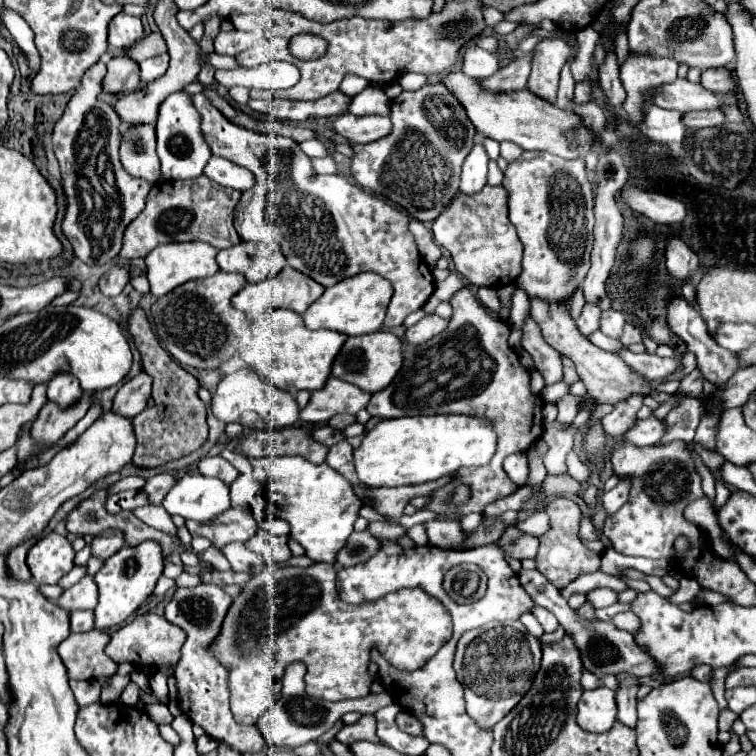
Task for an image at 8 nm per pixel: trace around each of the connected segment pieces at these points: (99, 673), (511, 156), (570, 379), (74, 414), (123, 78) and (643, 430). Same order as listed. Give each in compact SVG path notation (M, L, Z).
M92 629L90 633L72 633L58 653L68 669L70 679L98 679L110 677L118 671L118 665L104 653L110 635L106 631Z
M500 143L500 155L506 161L516 161L522 155L522 149L518 145L514 145L514 143Z
M562 355L562 365L564 365L564 383L576 383L578 381L578 373L574 369L574 363Z
M82 391L82 397L68 407L60 407L54 401L46 401L36 421L32 423L32 437L48 447L54 445L76 421L80 421L92 405L92 393Z
M120 55L120 57L112 57L108 61L108 73L102 79L102 91L106 93L130 93L138 87L140 79L138 79L138 65L132 63L128 57Z
M656 417L636 419L634 427L628 429L624 435L626 441L630 441L632 445L638 445L638 447L654 445L660 437L662 437L662 421L658 421Z

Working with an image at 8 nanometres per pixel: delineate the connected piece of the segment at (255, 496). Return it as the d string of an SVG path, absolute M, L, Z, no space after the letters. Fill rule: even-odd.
M278 455L278 457L262 457L262 459L254 459L252 461L252 465L254 465L254 477L256 477L256 481L260 484L261 488L268 489L268 498L266 494L263 494L263 489L260 494L256 492L252 492L249 490L248 492L242 492L242 498L247 502L247 505L231 505L233 507L236 506L244 506L246 509L251 511L254 519L258 522L258 526L264 528L265 517L274 516L274 517L282 517L282 519L286 519L288 523L290 523L290 537L294 537L304 549L306 549L306 557L310 557L312 561L324 561L324 563L336 563L336 555L338 555L338 551L346 545L346 541L348 541L348 537L352 535L352 531L354 531L354 521L358 519L358 509L362 507L362 501L356 497L356 493L354 493L354 489L352 489L352 483L350 481L346 481L338 471L334 471L332 467L328 467L326 463L322 463L322 465L314 465L314 463L310 463L310 461L306 461L304 457L298 457L298 455Z

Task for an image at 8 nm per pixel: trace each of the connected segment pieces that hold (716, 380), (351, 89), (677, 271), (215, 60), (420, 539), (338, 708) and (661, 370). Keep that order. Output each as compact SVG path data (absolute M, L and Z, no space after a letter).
M672 297L666 305L666 319L668 319L668 325L672 329L672 333L676 333L688 347L690 353L696 355L696 361L698 361L698 369L702 371L702 375L714 383L716 387L726 383L736 371L738 371L738 361L734 361L734 353L722 349L714 337L708 333L708 327L706 327L706 321L702 319L702 315L698 313L698 309L694 305L690 305L684 297Z
M350 75L350 77L346 77L346 81L342 81L340 91L346 93L346 95L350 95L350 97L354 97L354 95L358 95L362 89L366 89L366 87L368 87L368 83L366 83L364 79Z
M670 237L664 257L666 257L666 267L670 275L674 275L676 279L692 277L698 269L698 257L688 247L688 243L680 237Z
M212 53L206 57L212 66L216 69L238 69L240 63L236 61L236 57L228 55L218 55L217 53Z
M414 525L414 527L408 529L406 533L408 533L408 537L410 537L416 545L428 545L428 535L426 535L426 531L424 531L422 525Z
M294 663L290 665L290 669L286 669L286 677L282 681L282 697L256 721L256 727L262 731L264 739L278 747L278 749L294 749L298 745L306 745L310 741L320 739L344 713L348 711L360 711L360 713L376 713L378 709L394 703L392 695L388 691L382 693L370 693L364 699L354 699L354 701L338 701L338 703L328 703L328 701L320 701L316 697L310 697L304 691L304 675L306 675L306 667L302 663Z
M626 347L618 351L618 357L622 357L622 361L626 361L626 365L634 373L638 373L638 375L650 379L650 381L660 379L660 375L666 377L666 375L670 375L670 373L674 373L678 369L678 359L674 359L674 357L662 359L658 355L648 355L648 353L636 355Z

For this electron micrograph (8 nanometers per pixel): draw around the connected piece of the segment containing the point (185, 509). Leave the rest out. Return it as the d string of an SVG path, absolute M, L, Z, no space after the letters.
M184 475L176 479L170 493L166 493L162 507L170 515L208 523L230 507L230 487L216 477Z

